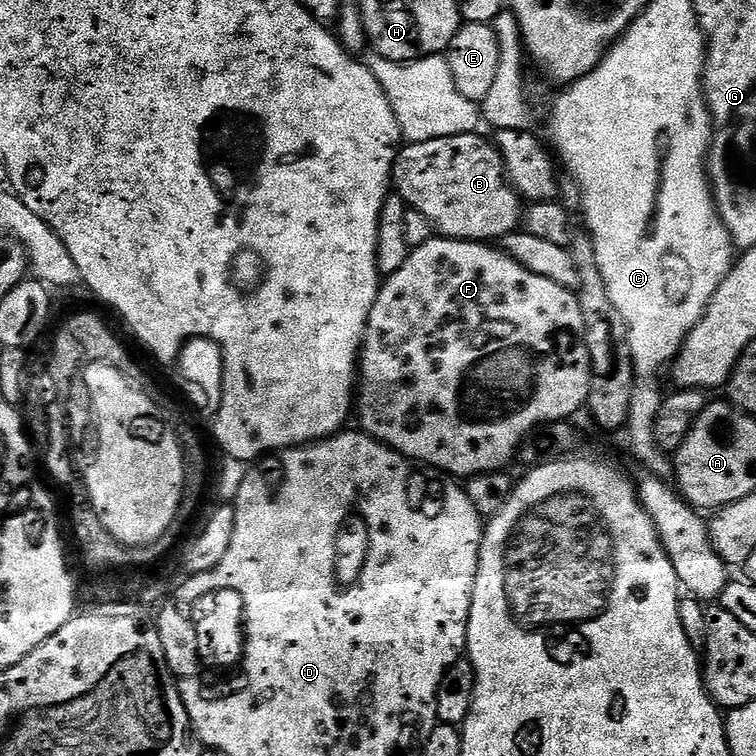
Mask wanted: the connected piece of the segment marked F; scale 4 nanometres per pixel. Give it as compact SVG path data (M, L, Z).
M433 238L421 248L411 249L406 262L400 269L387 277L380 285L374 306L370 310L368 325L364 331L364 343L358 357L358 412L360 424L369 436L387 444L403 456L429 468L439 468L441 472L453 477L471 478L481 472L499 472L508 459L517 455L524 443L524 437L535 432L541 424L554 424L567 421L576 411L588 403L590 394L590 354L584 345L584 323L580 303L576 301L576 292L571 288L558 286L550 278L530 274L526 266L514 262L499 247L488 242L475 240L450 240Z

